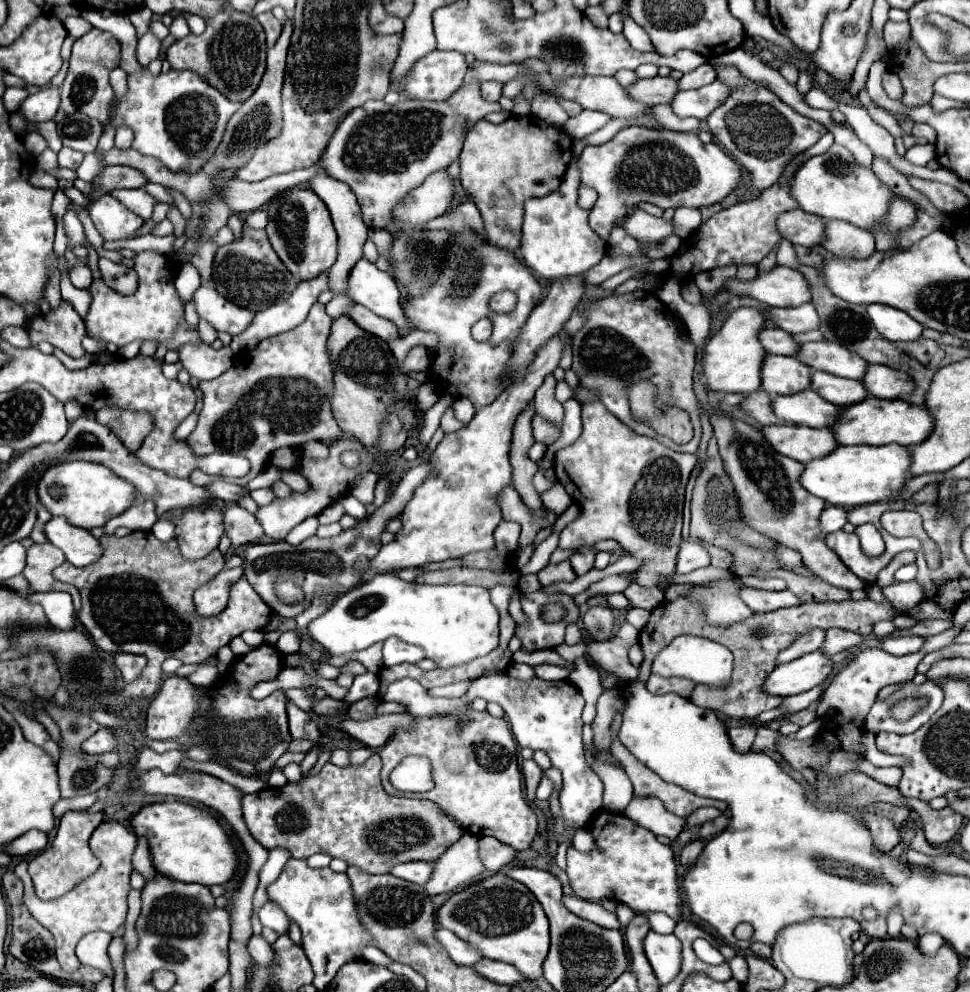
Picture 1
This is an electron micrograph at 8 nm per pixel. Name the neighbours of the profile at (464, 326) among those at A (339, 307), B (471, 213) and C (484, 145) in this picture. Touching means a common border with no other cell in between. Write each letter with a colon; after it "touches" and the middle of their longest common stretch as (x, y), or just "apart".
A: apart
B: touches (471, 232)
C: touches (499, 247)

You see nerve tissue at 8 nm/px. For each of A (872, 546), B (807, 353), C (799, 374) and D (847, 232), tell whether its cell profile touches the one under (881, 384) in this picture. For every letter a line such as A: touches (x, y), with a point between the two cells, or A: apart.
A: apart
B: touches (866, 372)
C: apart
D: apart

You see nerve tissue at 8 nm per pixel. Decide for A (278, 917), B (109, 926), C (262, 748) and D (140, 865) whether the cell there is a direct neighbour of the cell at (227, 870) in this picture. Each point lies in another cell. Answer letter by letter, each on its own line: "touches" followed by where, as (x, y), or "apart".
A: apart
B: touches (133, 831)
C: apart
D: touches (149, 851)

